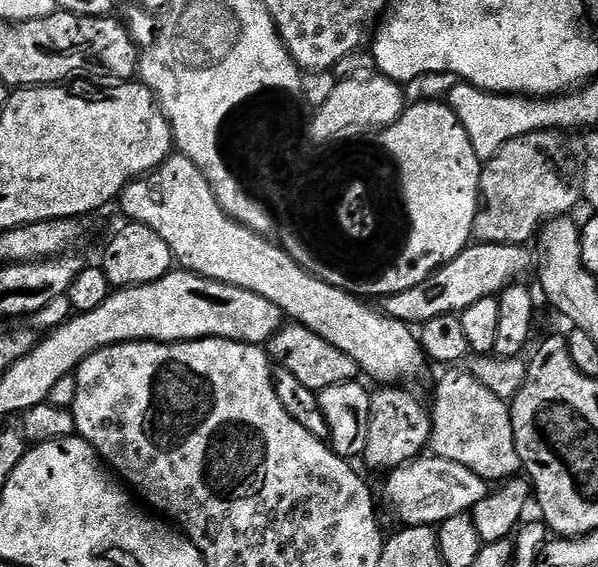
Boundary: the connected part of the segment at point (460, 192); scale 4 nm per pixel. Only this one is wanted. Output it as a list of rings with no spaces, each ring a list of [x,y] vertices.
[[[411,102],[406,112],[386,130],[386,147],[398,155],[402,163],[402,175],[406,175],[406,199],[410,199],[410,215],[414,215],[414,239],[410,239],[410,251],[402,255],[402,263],[374,287],[362,287],[362,297],[385,297],[404,293],[412,285],[420,285],[434,271],[438,271],[448,261],[452,261],[471,242],[474,233],[474,222],[478,212],[480,181],[484,163],[478,159],[476,150],[464,125],[457,119],[453,109],[445,102],[414,103]]]

